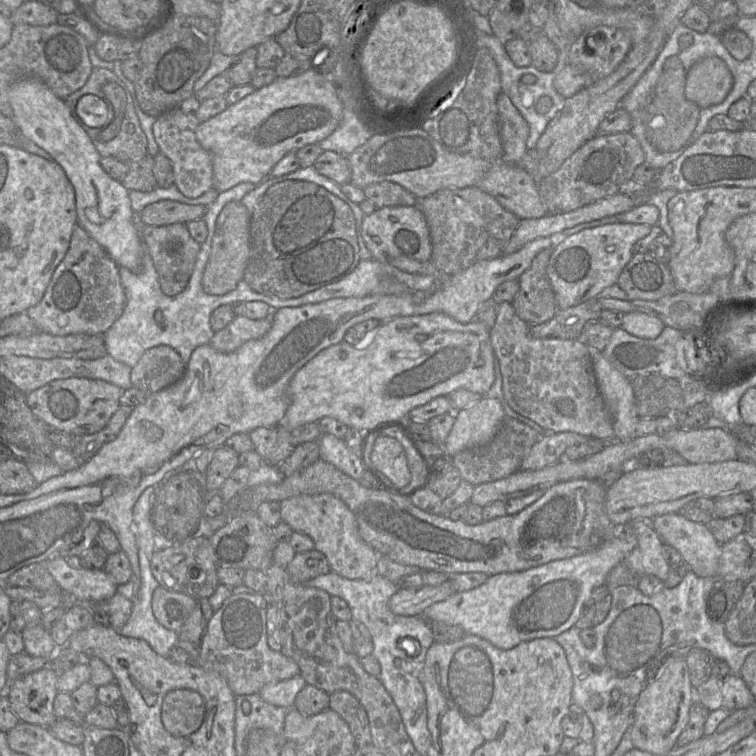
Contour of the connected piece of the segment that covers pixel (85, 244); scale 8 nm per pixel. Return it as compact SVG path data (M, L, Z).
M75 225L69 249L41 301L26 313L39 331L51 335L103 335L122 315L127 302L119 274L118 265L107 252L80 225Z

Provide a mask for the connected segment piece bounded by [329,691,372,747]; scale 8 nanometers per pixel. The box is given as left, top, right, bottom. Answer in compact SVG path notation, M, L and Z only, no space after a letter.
M347 691L329 694L329 708L338 713L348 724L356 747L372 744L368 715L358 699Z

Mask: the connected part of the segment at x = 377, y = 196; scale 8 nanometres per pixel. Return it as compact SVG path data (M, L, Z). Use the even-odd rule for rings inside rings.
M393 182L374 183L366 186L363 191L366 199L370 200L376 208L417 205L418 199L414 194Z

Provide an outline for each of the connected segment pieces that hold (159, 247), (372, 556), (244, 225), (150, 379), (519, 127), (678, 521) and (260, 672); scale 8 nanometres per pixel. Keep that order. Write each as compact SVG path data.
M185 223L165 226L149 226L140 224L140 235L146 251L152 258L162 292L167 296L176 296L183 292L193 273L201 244L189 234Z
M330 493L299 495L282 500L280 506L282 521L293 531L306 534L314 541L315 549L326 556L331 571L351 580L370 580L378 574L379 554L361 538L355 514L341 499Z
M240 202L227 203L219 213L212 239L211 252L202 276L202 287L209 295L224 295L234 290L243 279L251 252L248 209Z
M168 345L147 350L131 368L132 387L156 393L175 384L184 375L186 365L179 353Z
M503 91L497 96L497 107L503 147L502 161L516 164L527 151L529 126Z
M671 513L654 517L650 524L664 544L676 549L685 564L696 576L701 578L717 578L721 545L716 541L707 525L692 522L679 513Z
M261 593L232 594L213 613L208 622L206 634L201 640L200 656L195 664L207 670L216 671L225 679L235 695L258 693L266 684L300 675L299 666L294 660L269 647L267 643L266 612L267 603Z

